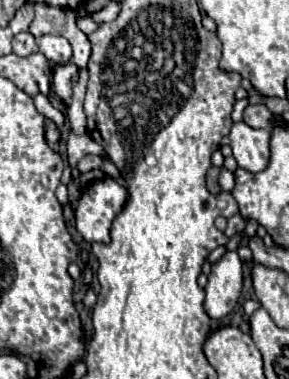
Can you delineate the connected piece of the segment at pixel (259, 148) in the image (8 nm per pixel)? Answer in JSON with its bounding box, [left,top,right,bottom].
[229,121,271,173]

